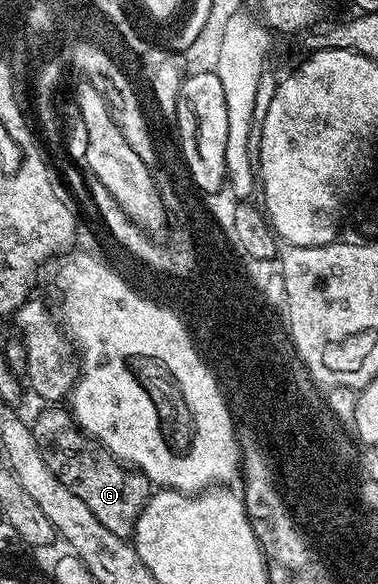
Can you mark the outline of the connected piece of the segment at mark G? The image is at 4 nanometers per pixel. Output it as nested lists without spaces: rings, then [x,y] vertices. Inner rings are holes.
[[[45,407],[45,410],[31,421],[31,428],[43,463],[62,481],[64,487],[83,499],[88,510],[99,523],[115,535],[132,538],[141,509],[151,496],[151,482],[140,471],[127,471],[109,450],[93,440],[76,421],[72,412],[65,407]]]

